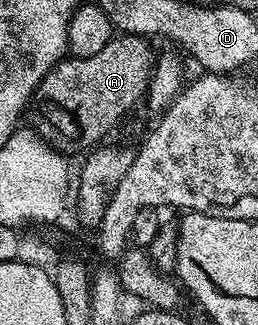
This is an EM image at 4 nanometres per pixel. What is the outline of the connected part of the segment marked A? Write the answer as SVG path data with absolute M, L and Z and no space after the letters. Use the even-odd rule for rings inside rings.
M119 34L110 39L100 53L92 53L87 59L63 58L42 79L42 86L34 91L33 100L28 108L29 126L51 144L59 153L68 151L89 152L103 142L102 139L134 106L143 102L150 90L150 76L154 73L155 52L150 52L149 38L141 35Z

